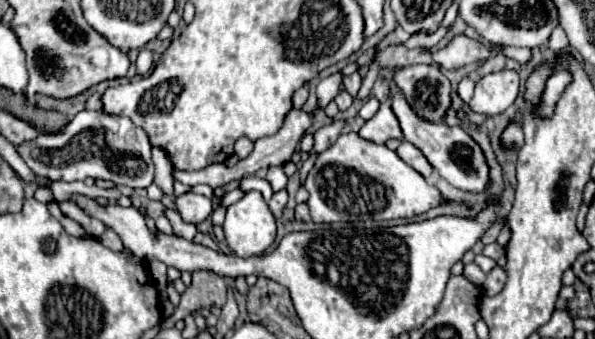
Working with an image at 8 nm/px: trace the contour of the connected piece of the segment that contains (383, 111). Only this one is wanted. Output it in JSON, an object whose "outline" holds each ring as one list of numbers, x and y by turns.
{"outline":[[390,100,382,102,378,112,360,128,358,132,364,140,374,144,384,144,390,138,402,138,402,130,398,126,398,120,390,108]]}

